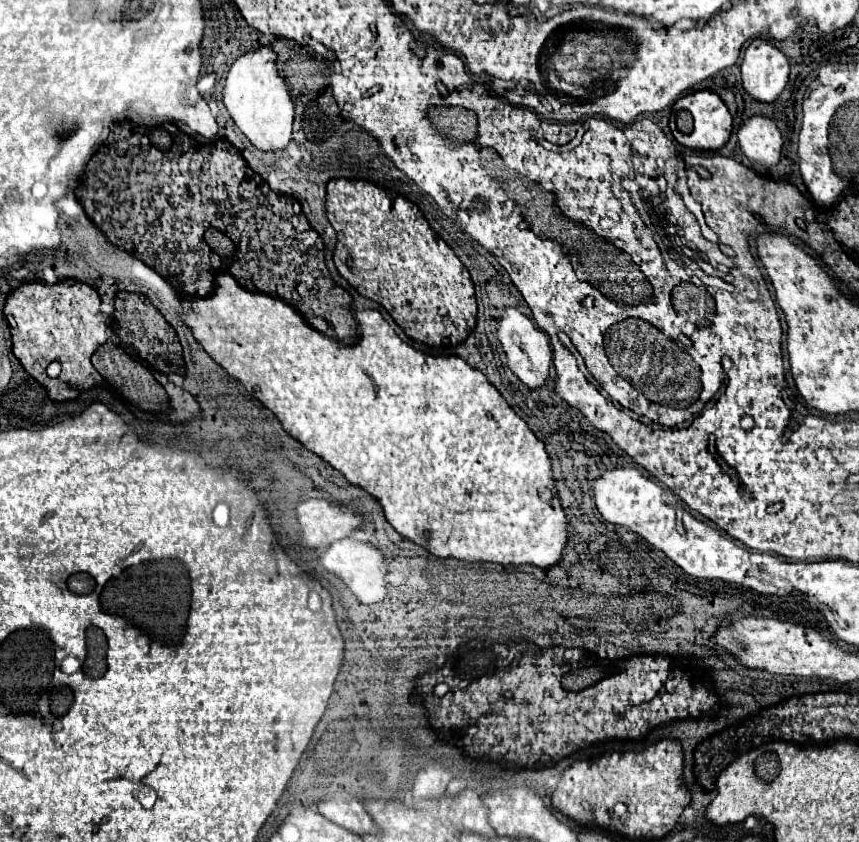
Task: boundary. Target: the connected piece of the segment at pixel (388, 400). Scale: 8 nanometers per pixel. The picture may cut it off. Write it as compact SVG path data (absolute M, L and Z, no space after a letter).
M223 273L215 281L215 293L205 299L195 301L181 301L183 313L187 315L187 323L193 329L195 339L203 345L203 349L243 387L249 395L259 399L283 425L283 429L301 441L309 451L317 453L323 461L327 461L331 467L341 471L345 479L351 485L357 485L365 489L369 495L373 495L379 505L383 507L385 519L393 525L397 533L407 537L409 541L425 547L429 553L441 557L441 559L459 559L469 563L499 563L499 565L535 565L541 569L549 569L557 565L563 557L563 551L567 547L567 529L569 521L565 517L563 505L559 501L555 479L551 471L551 459L545 451L543 441L539 441L533 431L527 427L527 423L515 415L515 411L509 407L509 403L501 397L501 393L487 381L487 377L469 367L461 357L433 357L427 353L421 353L419 349L403 343L399 335L393 331L393 327L383 319L379 311L355 311L355 319L359 323L361 339L355 345L341 345L313 327L305 323L305 319L287 303L261 295L251 293L243 289L231 275Z

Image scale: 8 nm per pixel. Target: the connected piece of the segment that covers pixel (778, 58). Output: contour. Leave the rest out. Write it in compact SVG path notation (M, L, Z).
M753 39L745 49L741 63L741 77L745 91L763 103L773 103L787 85L789 61L763 39Z

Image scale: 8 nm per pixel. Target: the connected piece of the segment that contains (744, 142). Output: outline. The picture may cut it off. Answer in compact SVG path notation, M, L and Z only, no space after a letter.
M751 117L737 133L741 153L757 167L769 171L779 163L783 139L777 125L765 117Z

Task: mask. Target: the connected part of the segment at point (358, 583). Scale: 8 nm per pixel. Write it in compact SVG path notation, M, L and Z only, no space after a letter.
M349 537L339 539L339 541L331 543L323 553L319 553L319 565L323 569L327 569L329 573L337 575L345 583L345 587L357 597L357 601L363 605L377 603L387 595L387 583L385 583L387 567L383 563L383 555L367 543L361 543L361 541L355 541Z

